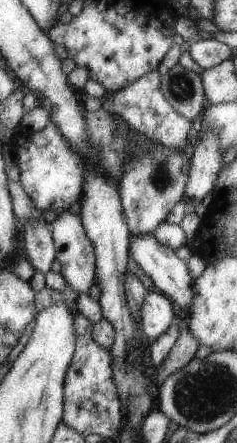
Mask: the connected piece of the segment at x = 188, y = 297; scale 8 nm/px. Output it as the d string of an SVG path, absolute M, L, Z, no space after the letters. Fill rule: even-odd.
M131 233L130 256L143 271L153 280L157 290L163 292L175 305L180 315L186 315L193 303L194 281L187 268L188 262L175 255L175 250L159 243L151 233L133 235Z

